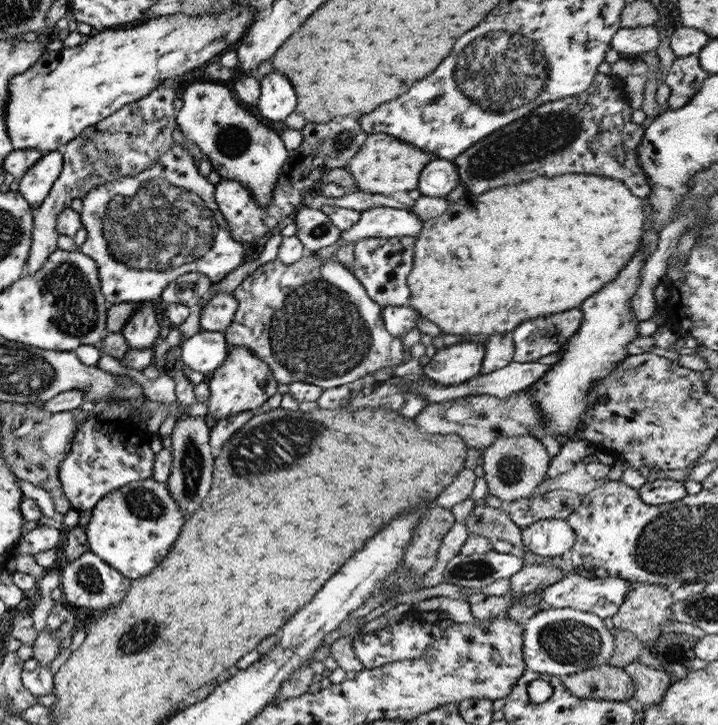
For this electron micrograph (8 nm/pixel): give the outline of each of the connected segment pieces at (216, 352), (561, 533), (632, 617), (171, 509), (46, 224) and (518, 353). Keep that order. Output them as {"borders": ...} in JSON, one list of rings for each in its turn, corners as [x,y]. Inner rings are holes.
{"borders":[[[[201,330],[179,346],[182,362],[190,370],[209,376],[226,360],[229,346],[222,331]]],[[[545,519],[522,530],[522,543],[540,556],[561,556],[575,543],[575,534],[565,519]]],[[[628,580],[628,583],[632,590],[628,592],[628,596],[618,612],[608,622],[615,628],[622,628],[622,630],[634,634],[636,639],[642,640],[644,643],[652,642],[656,638],[660,638],[660,634],[663,633],[662,626],[666,626],[668,622],[676,624],[676,619],[670,609],[674,601],[672,589],[662,586],[662,584],[648,584],[648,582],[634,582],[634,580]]],[[[154,478],[128,482],[104,494],[94,506],[90,523],[85,526],[86,539],[90,551],[134,580],[150,574],[168,556],[188,518],[166,483]]],[[[164,80],[148,96],[126,104],[108,118],[87,126],[76,138],[68,141],[68,144],[61,149],[62,173],[39,206],[38,214],[34,216],[32,246],[24,273],[28,276],[36,274],[48,260],[48,254],[52,254],[57,249],[58,214],[64,208],[70,207],[74,198],[83,199],[98,185],[113,182],[124,176],[139,174],[142,170],[147,170],[150,165],[154,165],[160,155],[170,150],[170,147],[174,145],[173,130],[177,118],[174,100],[180,95],[181,87],[176,80]]],[[[579,308],[561,313],[546,315],[532,320],[524,320],[511,331],[515,346],[514,362],[536,362],[542,356],[554,354],[566,344],[570,336],[582,324],[582,311]]]]}

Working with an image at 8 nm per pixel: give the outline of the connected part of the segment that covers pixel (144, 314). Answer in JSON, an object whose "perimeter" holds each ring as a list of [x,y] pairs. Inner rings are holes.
{"perimeter":[[[146,300],[132,314],[132,318],[124,324],[121,333],[132,350],[146,350],[156,346],[160,341],[160,326],[156,318],[154,304]]]}

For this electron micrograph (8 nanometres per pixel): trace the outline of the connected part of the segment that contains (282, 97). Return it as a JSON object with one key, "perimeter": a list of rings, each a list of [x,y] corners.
{"perimeter":[[[271,70],[260,80],[260,84],[260,96],[253,110],[262,120],[271,126],[295,112],[296,92],[284,74]]]}

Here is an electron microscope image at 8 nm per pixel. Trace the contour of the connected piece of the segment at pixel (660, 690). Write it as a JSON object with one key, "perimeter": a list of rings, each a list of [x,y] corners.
{"perimeter":[[[636,660],[624,670],[634,682],[634,701],[638,705],[657,704],[660,698],[664,698],[668,686],[672,684],[670,676],[664,671],[642,665]]]}

